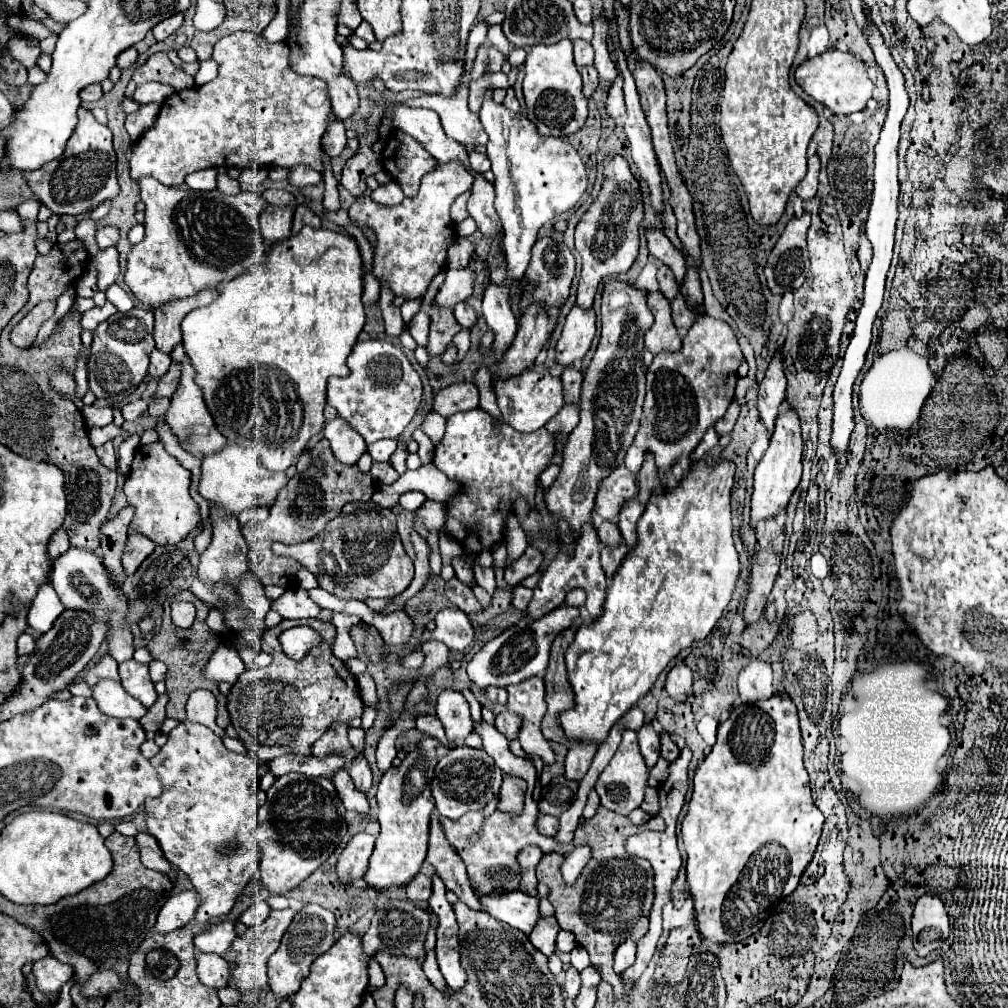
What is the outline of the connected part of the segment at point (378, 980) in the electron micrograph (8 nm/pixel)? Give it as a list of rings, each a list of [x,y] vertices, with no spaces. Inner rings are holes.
[[[371,958],[369,960],[369,992],[371,990],[375,990],[375,988],[381,988],[385,984],[385,974],[381,972],[381,968],[379,968],[379,964]]]

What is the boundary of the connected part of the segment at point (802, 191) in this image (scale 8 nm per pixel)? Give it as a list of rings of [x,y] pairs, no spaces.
[[[815,154],[815,156],[811,156],[811,158],[809,158],[807,176],[801,180],[801,184],[799,184],[799,186],[797,186],[797,190],[795,190],[799,198],[809,200],[809,198],[813,198],[813,196],[817,194],[817,184],[819,184],[817,176],[819,176],[819,156]]]

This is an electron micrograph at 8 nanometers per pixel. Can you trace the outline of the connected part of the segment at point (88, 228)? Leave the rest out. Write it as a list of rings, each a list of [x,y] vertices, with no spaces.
[[[91,218],[81,220],[79,226],[75,228],[75,234],[77,234],[77,238],[81,238],[81,240],[87,244],[91,256],[95,256],[97,250],[99,250],[99,246],[95,244],[95,238],[93,238],[93,236],[95,236],[95,222],[93,222]]]

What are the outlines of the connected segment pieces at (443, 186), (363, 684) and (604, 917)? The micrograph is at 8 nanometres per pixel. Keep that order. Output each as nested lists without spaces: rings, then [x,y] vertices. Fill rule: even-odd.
[[[449,162],[449,164],[437,166],[433,172],[425,174],[425,178],[421,180],[419,194],[415,198],[405,198],[397,206],[381,206],[367,196],[361,196],[353,202],[353,206],[349,208],[349,218],[359,228],[373,230],[375,238],[377,238],[377,244],[373,248],[373,276],[381,284],[387,282],[387,286],[391,288],[391,292],[395,296],[403,296],[405,300],[421,298],[427,292],[427,286],[433,280],[433,276],[439,274],[445,268],[447,248],[453,246],[455,240],[457,240],[455,226],[451,222],[451,216],[449,216],[449,208],[459,194],[463,194],[471,188],[471,184],[473,184],[473,176],[469,174],[469,170],[465,170],[459,162]]]
[[[365,672],[365,674],[359,674],[357,676],[357,682],[359,682],[359,688],[361,688],[361,698],[363,702],[371,704],[373,708],[377,708],[377,692],[375,692],[375,682],[373,678]]]
[[[603,806],[597,808],[597,814],[591,820],[585,820],[575,830],[575,840],[579,844],[591,846],[591,860],[581,872],[581,878],[573,886],[565,884],[559,872],[561,862],[557,862],[557,854],[543,856],[537,866],[537,880],[545,882],[551,888],[549,902],[555,908],[557,922],[563,930],[575,934],[575,940],[581,948],[587,950],[591,964],[601,972],[601,978],[609,982],[615,990],[615,996],[627,996],[631,986],[621,982],[619,974],[613,974],[613,954],[619,942],[629,936],[643,936],[649,928],[649,912],[653,906],[655,890],[653,890],[653,870],[647,860],[635,858],[625,850],[625,842],[631,834],[643,830],[665,830],[666,824],[661,816],[650,818],[649,822],[635,826],[627,816],[613,814]],[[597,924],[635,924],[633,930],[627,932],[605,932],[597,930]]]

